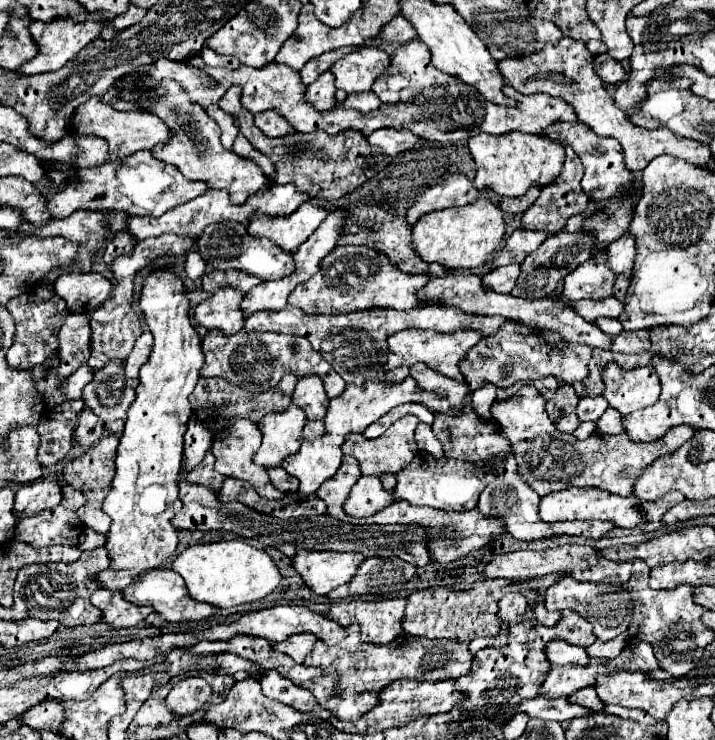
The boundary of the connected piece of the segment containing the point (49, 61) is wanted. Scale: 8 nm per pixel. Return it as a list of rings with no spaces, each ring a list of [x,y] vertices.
[[[85,9],[85,21],[75,21],[73,17],[55,17],[47,23],[43,21],[31,21],[29,25],[29,33],[35,39],[35,43],[39,45],[39,55],[33,57],[31,61],[27,61],[19,73],[23,75],[35,75],[35,73],[49,73],[55,69],[61,69],[67,61],[71,61],[87,43],[91,43],[93,39],[97,39],[103,31],[103,11],[87,11]]]

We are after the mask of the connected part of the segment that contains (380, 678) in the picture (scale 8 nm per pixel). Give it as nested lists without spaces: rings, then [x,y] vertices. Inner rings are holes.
[[[358,624],[350,625],[347,631],[349,635],[337,645],[327,645],[323,641],[315,645],[313,653],[309,653],[303,665],[319,667],[323,669],[323,675],[313,681],[297,683],[297,687],[313,691],[319,705],[323,705],[323,709],[347,721],[355,721],[355,717],[367,713],[367,709],[375,705],[379,689],[383,689],[383,685],[389,685],[395,679],[417,679],[417,681],[435,683],[445,679],[457,679],[461,675],[471,673],[473,669],[475,655],[469,651],[469,641],[399,635],[395,641],[387,645],[373,645],[360,640]],[[335,689],[339,691],[339,695],[333,695]]]

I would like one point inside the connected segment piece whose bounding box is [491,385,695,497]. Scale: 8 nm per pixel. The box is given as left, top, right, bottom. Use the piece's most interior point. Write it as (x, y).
(549, 460)

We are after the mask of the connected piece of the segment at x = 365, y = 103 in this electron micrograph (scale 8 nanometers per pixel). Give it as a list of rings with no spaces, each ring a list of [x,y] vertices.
[[[371,91],[371,93],[355,93],[355,95],[347,95],[345,101],[339,101],[335,103],[335,107],[341,107],[341,109],[357,109],[361,113],[371,113],[375,109],[379,109],[381,101],[379,97]]]

